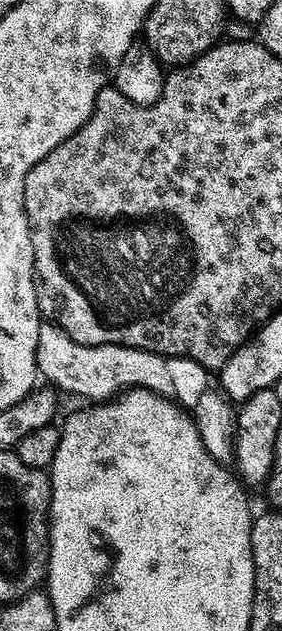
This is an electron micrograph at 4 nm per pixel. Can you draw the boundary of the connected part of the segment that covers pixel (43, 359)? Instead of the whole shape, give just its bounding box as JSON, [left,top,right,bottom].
[36,321,170,401]

